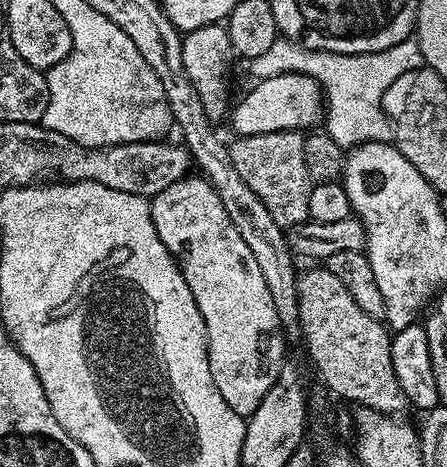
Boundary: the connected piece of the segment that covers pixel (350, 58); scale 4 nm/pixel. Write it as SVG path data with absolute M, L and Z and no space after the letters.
M278 37L262 57L254 57L250 61L253 80L259 81L266 77L278 77L283 71L290 73L302 73L306 77L314 77L318 81L321 91L324 92L326 104L326 130L338 145L345 149L351 149L363 143L392 143L394 139L394 123L384 112L384 94L399 81L400 78L411 76L412 72L419 71L425 66L422 57L420 42L415 37L409 37L398 41L398 45L390 45L390 49L382 49L378 53L358 53L347 55L346 53L334 53L333 51L315 51L304 47L300 43L291 43L289 39Z

